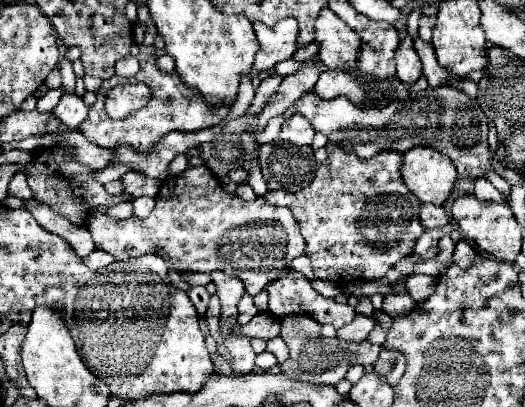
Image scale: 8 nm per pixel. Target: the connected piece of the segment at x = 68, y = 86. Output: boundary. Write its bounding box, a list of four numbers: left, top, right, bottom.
[59,60,75,92]

